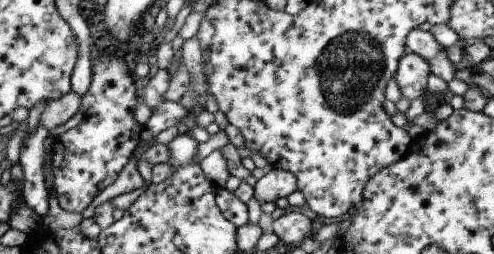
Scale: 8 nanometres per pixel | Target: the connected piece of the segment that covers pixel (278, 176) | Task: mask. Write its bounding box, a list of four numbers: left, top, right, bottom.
[253,167,299,203]

